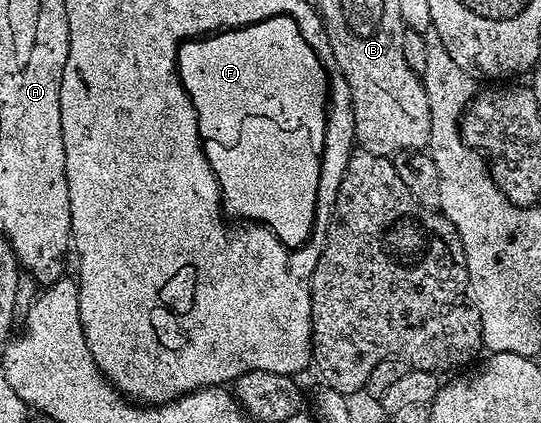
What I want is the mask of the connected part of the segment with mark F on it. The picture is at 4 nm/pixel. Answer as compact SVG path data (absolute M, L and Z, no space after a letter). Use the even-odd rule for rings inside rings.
M265 17L259 23L245 25L241 29L226 29L192 41L185 41L177 52L177 73L181 77L187 95L193 101L193 106L197 112L197 122L203 130L201 146L205 152L205 157L215 171L217 182L221 188L221 200L227 206L228 212L230 214L232 214L231 212L238 213L241 216L238 218L244 219L246 222L265 226L280 239L282 246L289 249L298 249L299 246L305 244L309 240L309 234L313 232L313 220L317 210L319 167L321 166L321 152L325 138L325 110L329 100L329 78L319 63L315 51L311 51L311 47L307 47L307 39L303 39L295 19ZM224 137L229 140L229 145L221 145L221 140Z

